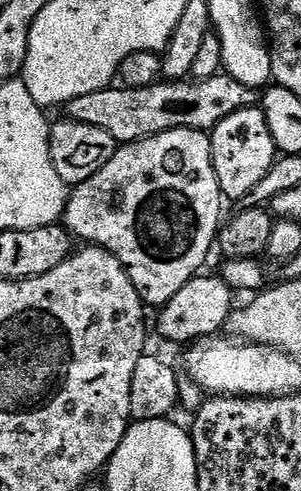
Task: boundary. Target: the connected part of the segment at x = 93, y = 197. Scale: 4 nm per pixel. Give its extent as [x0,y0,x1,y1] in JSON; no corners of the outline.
[64,128,224,308]

